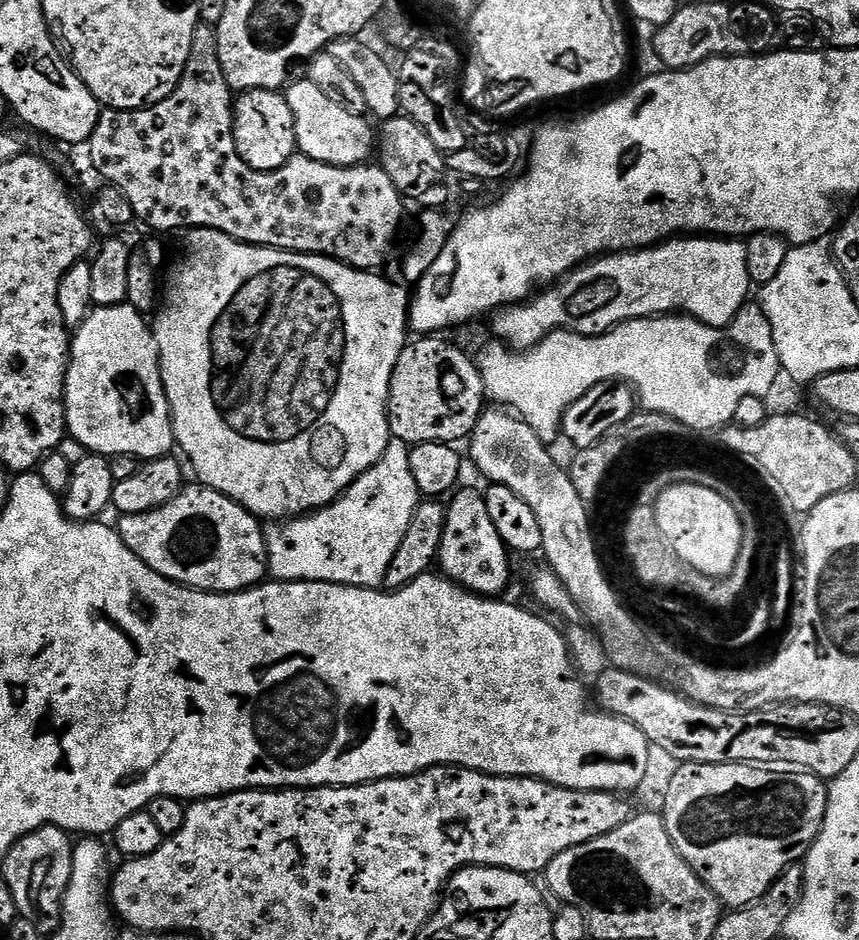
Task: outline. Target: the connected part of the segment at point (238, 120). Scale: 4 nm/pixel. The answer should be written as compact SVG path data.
M250 90L249 92L239 93L235 97L232 110L232 129L234 130L234 146L246 162L259 172L273 172L290 162L290 158L297 155L296 131L294 130L294 110L290 110L287 95L283 91L277 90Z

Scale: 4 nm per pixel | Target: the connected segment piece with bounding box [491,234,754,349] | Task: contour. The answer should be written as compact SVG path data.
M684 234L679 238L665 240L659 244L652 245L651 248L638 248L630 252L614 252L596 257L595 260L589 260L575 268L559 281L555 286L549 287L547 290L541 291L539 294L533 295L531 298L524 301L522 304L514 304L506 308L499 309L491 317L492 332L491 334L497 341L503 341L507 345L511 345L514 349L532 348L536 344L542 342L544 338L550 335L551 332L560 329L567 329L572 320L572 316L576 319L574 325L575 331L584 336L601 336L606 332L618 327L620 324L625 324L627 320L641 320L647 316L666 316L669 314L683 314L692 316L696 320L702 321L703 324L709 324L715 328L724 328L730 324L735 316L740 315L740 311L749 303L748 291L753 291L754 285L750 278L750 266L748 265L748 250L747 247L739 239L736 238L713 238L707 234Z

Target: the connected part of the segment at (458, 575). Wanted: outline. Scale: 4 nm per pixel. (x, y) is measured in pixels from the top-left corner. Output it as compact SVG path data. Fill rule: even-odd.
M461 487L446 504L448 513L440 543L438 568L461 588L477 592L479 596L496 598L504 594L512 580L513 557L510 555L510 549L502 542L502 534L498 534L489 511L486 510L484 492L463 488Z

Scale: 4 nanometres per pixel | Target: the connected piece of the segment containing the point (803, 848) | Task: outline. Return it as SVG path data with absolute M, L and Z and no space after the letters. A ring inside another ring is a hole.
M680 764L677 772L673 774L668 789L664 792L664 808L662 815L664 825L682 858L710 886L710 890L720 899L721 905L735 910L745 908L755 900L760 900L770 890L773 882L781 876L788 868L793 867L797 862L803 861L808 855L812 844L818 838L818 834L824 828L824 815L828 805L828 784L821 777L813 772L803 770L777 770L772 766L757 766L754 764Z

